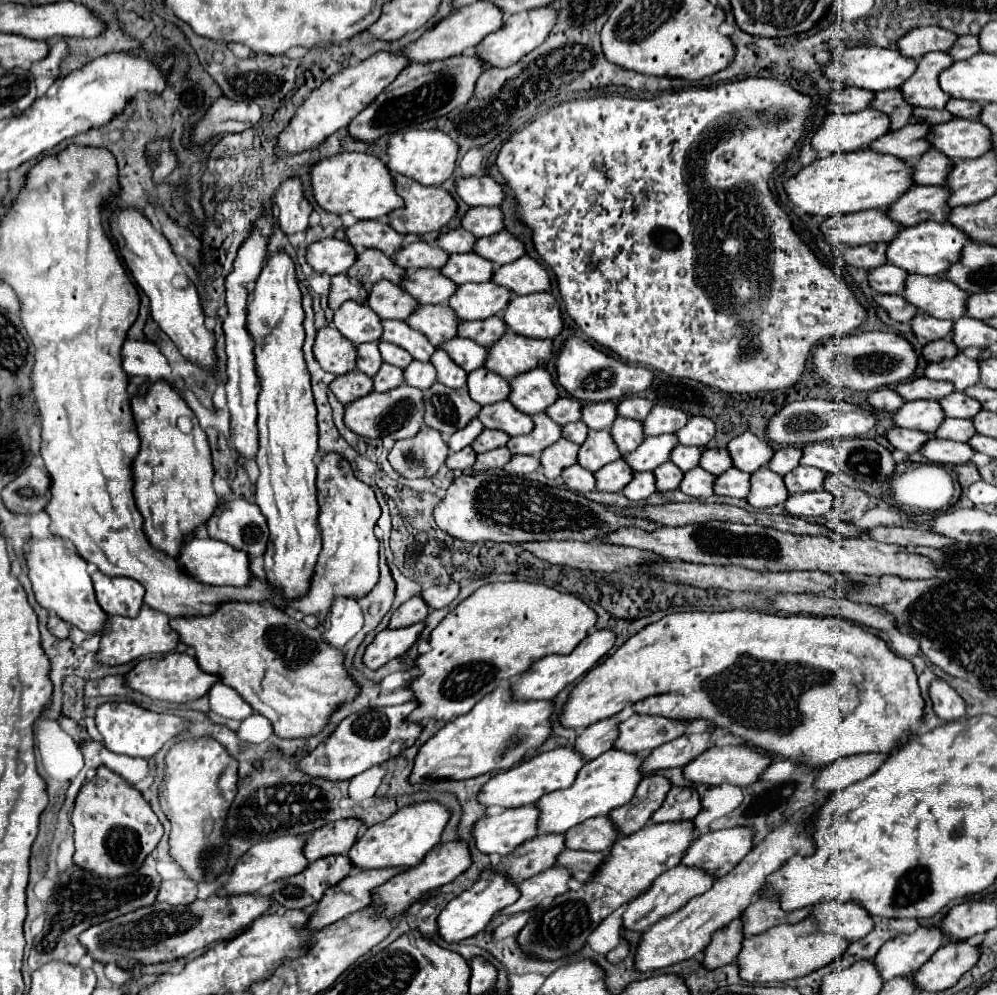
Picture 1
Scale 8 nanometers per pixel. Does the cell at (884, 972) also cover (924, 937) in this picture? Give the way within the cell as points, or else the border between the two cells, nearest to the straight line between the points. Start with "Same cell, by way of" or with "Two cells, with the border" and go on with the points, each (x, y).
Same cell, by way of (892, 965)

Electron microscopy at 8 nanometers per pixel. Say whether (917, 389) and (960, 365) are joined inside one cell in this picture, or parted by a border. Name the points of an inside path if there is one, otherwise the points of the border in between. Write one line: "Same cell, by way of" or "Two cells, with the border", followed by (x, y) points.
Two cells, with the border (924, 377), (932, 378), (933, 380), (948, 380), (949, 382), (952, 382), (955, 385), (956, 391)

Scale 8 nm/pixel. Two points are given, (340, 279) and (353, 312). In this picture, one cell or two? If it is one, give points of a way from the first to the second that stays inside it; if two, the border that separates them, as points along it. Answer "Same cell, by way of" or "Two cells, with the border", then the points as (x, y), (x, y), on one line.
Two cells, with the border (335, 311), (341, 304), (349, 300), (354, 300), (361, 304), (367, 303)

